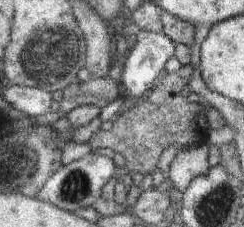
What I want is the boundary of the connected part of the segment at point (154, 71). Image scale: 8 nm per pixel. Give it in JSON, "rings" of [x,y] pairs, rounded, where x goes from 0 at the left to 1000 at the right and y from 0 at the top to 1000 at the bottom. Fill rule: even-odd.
{"rings":[[[574,132],[549,211],[516,233],[484,300],[492,357],[516,379],[529,427],[578,423],[623,383],[623,361],[672,317],[672,282],[713,251],[717,185],[668,137]]]}

